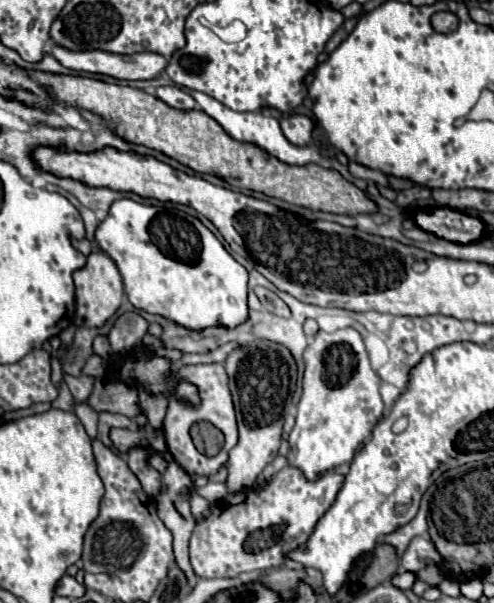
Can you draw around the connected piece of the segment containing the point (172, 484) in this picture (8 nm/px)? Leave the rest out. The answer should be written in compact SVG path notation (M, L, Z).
M171 460L167 472L163 474L163 490L157 494L155 502L157 502L157 514L159 514L159 518L163 520L163 524L165 524L165 526L171 530L171 534L173 534L173 550L175 550L177 564L179 564L179 568L187 574L189 584L193 586L193 584L195 584L195 574L193 574L193 568L191 568L191 564L189 564L189 538L191 538L191 532L193 532L193 528L195 528L195 520L193 520L191 510L189 510L191 494L189 494L189 498L185 498L185 490L189 490L189 486L193 486L189 474L187 474L181 466L177 466L175 460Z

